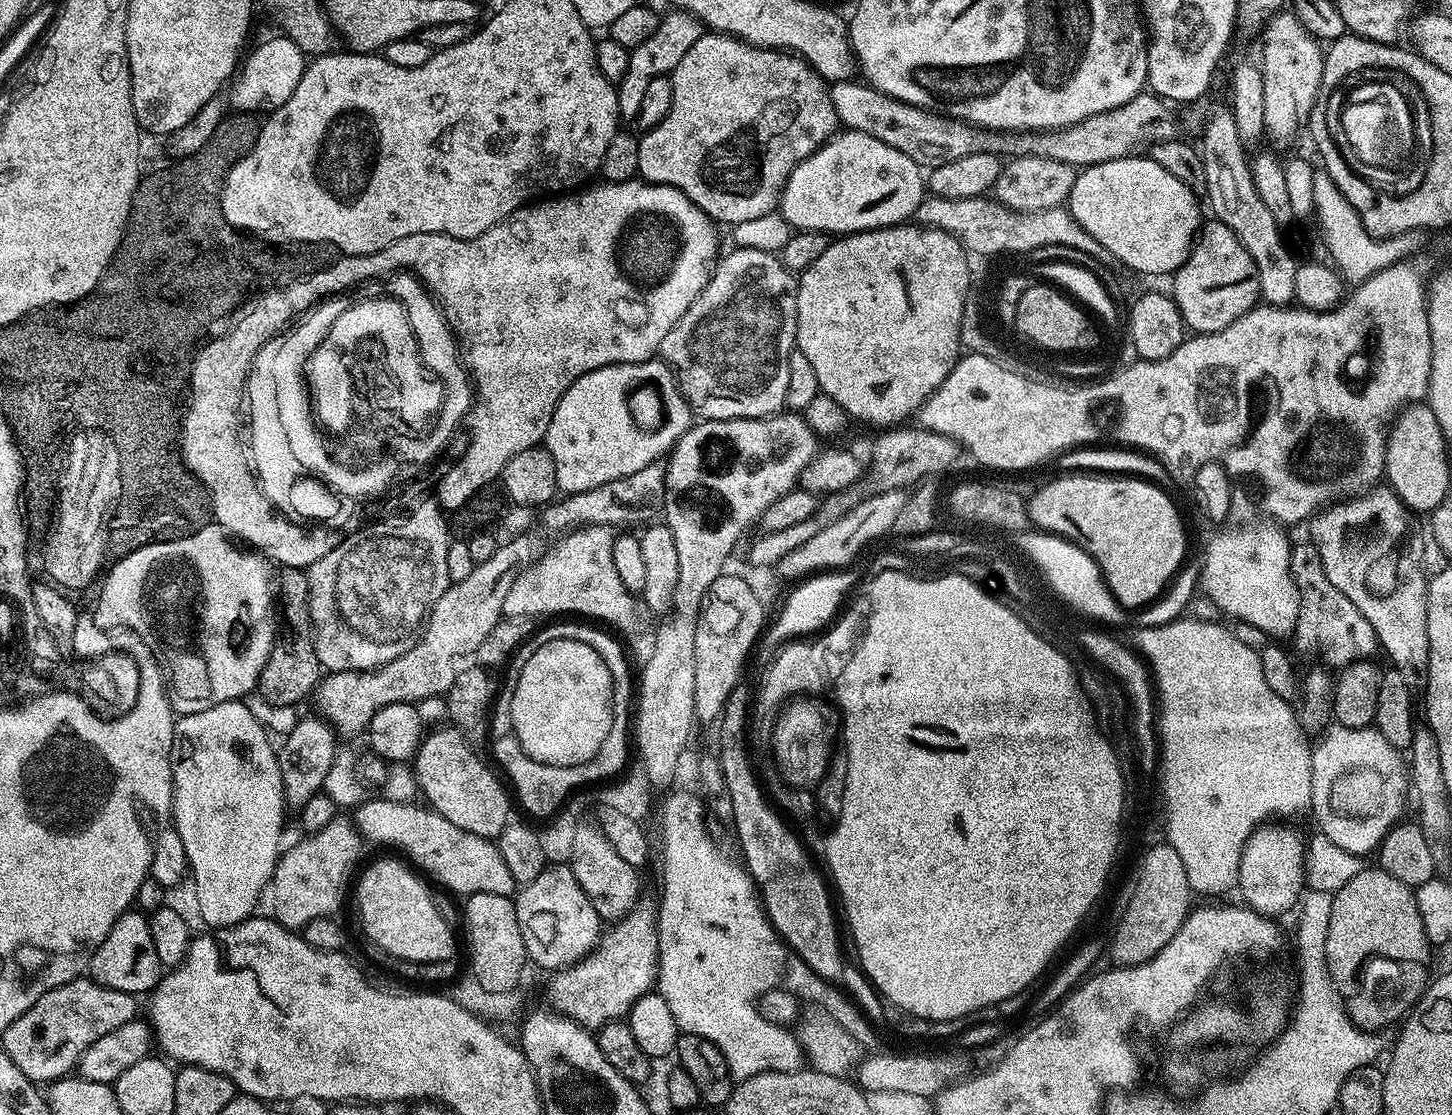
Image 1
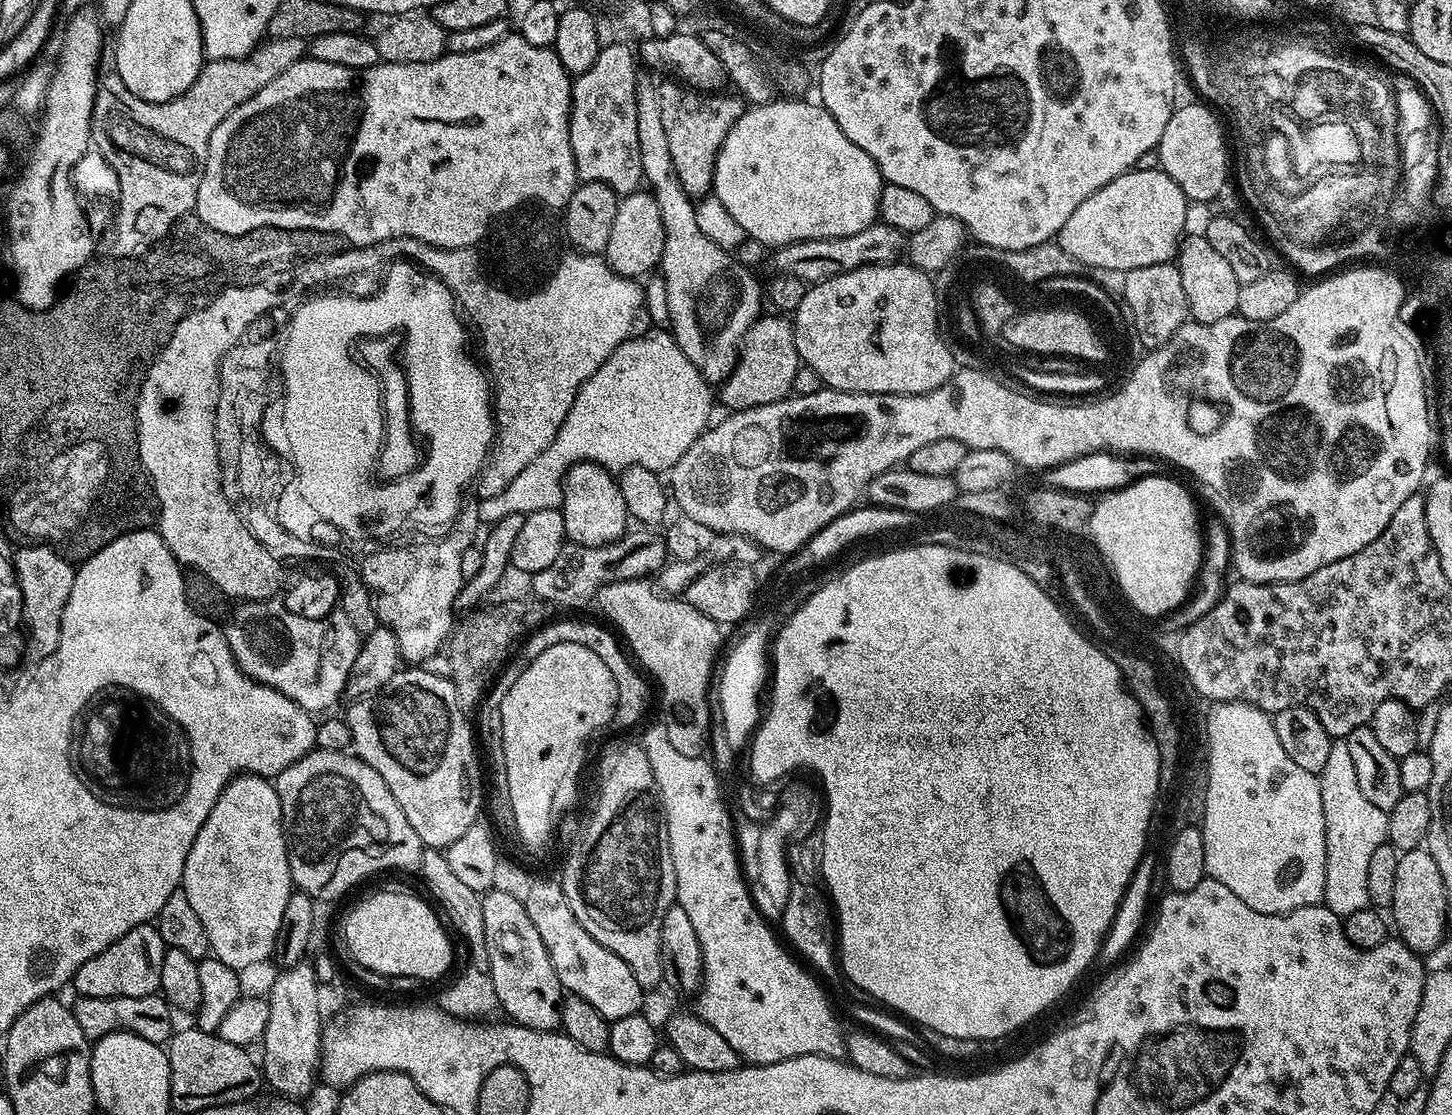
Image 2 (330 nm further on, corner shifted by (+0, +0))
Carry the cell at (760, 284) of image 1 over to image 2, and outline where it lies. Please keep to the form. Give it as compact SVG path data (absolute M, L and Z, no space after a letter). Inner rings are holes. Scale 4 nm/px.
M640 70L636 73L636 101L638 102L638 150L642 154L642 170L644 171L644 180L647 187L650 189L652 197L658 202L658 208L662 214L662 224L664 226L664 249L662 250L662 258L658 265L658 272L664 275L664 304L668 307L668 320L672 337L678 342L678 346L682 350L682 354L686 354L686 358L690 358L690 362L694 362L694 366L702 374L702 378L708 381L713 386L723 384L724 379L727 378L734 370L736 365L736 357L740 354L740 343L744 340L744 335L750 330L750 326L755 320L760 319L762 309L760 309L760 296L762 300L762 290L760 294L760 284L756 281L756 276L744 264L739 264L735 260L731 251L720 248L710 238L702 232L701 227L698 226L698 219L696 219L696 207L693 197L689 196L688 192L682 186L682 182L678 178L678 174L674 170L674 160L670 158L670 146L666 143L666 129L662 126L662 106L660 105L660 89L657 81L654 79L653 73L648 70Z

